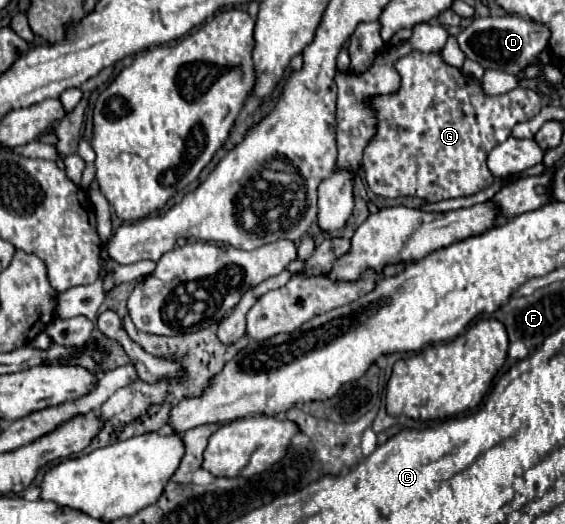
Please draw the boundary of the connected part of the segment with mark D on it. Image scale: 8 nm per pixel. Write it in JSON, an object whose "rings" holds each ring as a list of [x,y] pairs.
{"rings":[[[487,16],[487,18],[473,18],[473,22],[463,28],[455,36],[459,48],[463,50],[465,58],[481,64],[485,70],[503,70],[507,74],[519,76],[527,64],[535,64],[535,56],[547,48],[549,40],[549,30],[541,24],[527,22],[525,18],[519,16]]]}

